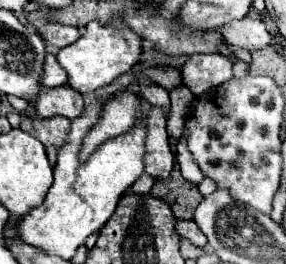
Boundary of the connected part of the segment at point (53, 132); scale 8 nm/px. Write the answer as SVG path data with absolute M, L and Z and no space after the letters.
M52 116L44 120L32 118L32 136L44 144L52 166L56 164L56 152L58 152L58 146L62 146L66 138L68 126L70 126L70 120L64 116Z

